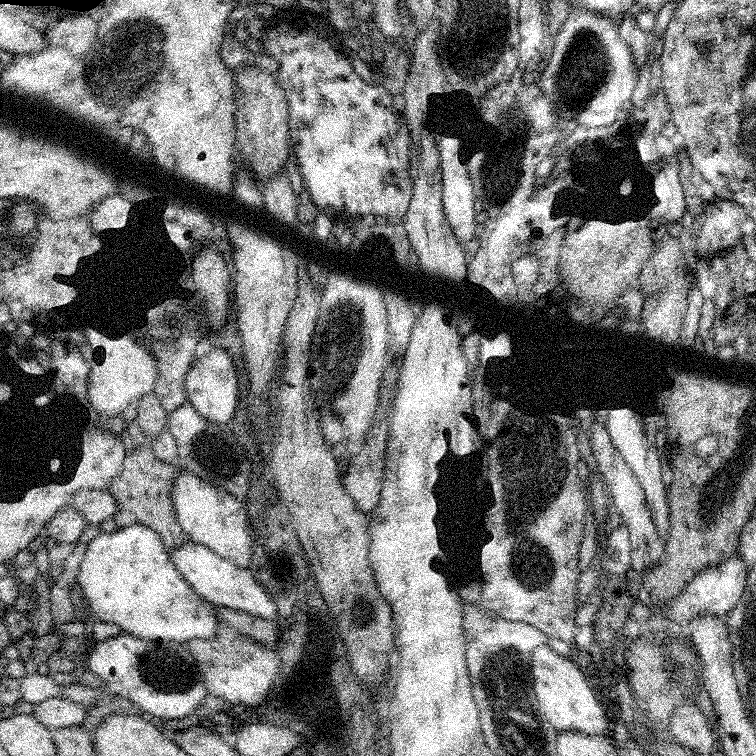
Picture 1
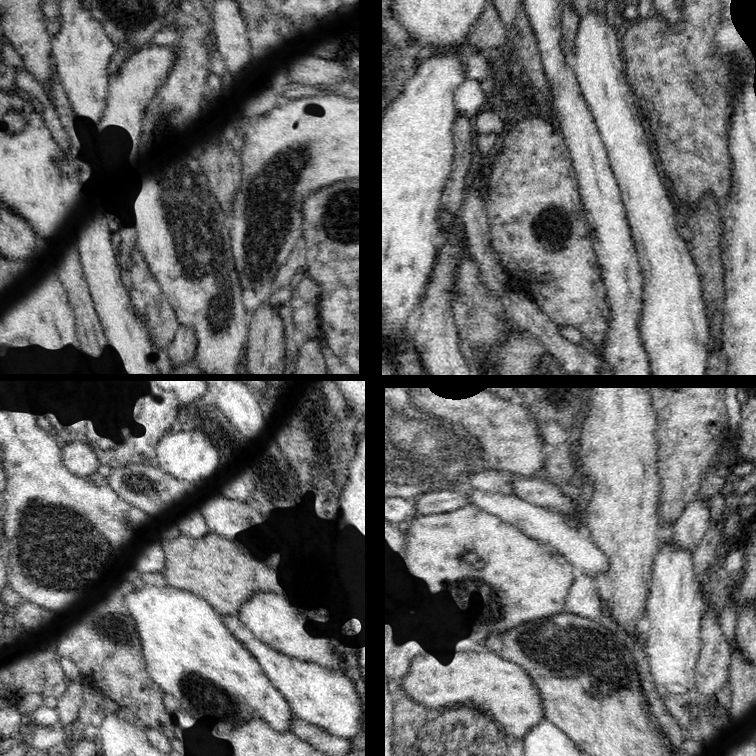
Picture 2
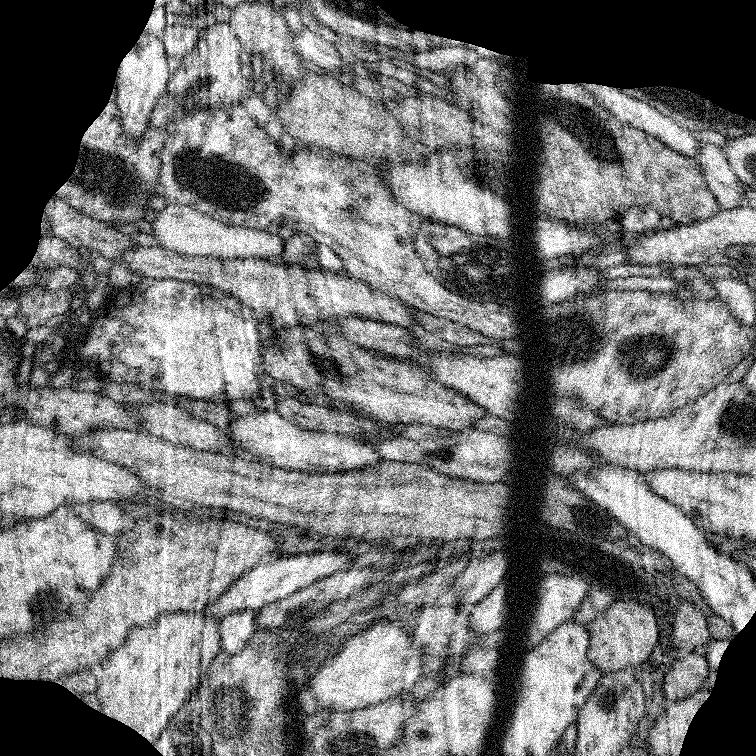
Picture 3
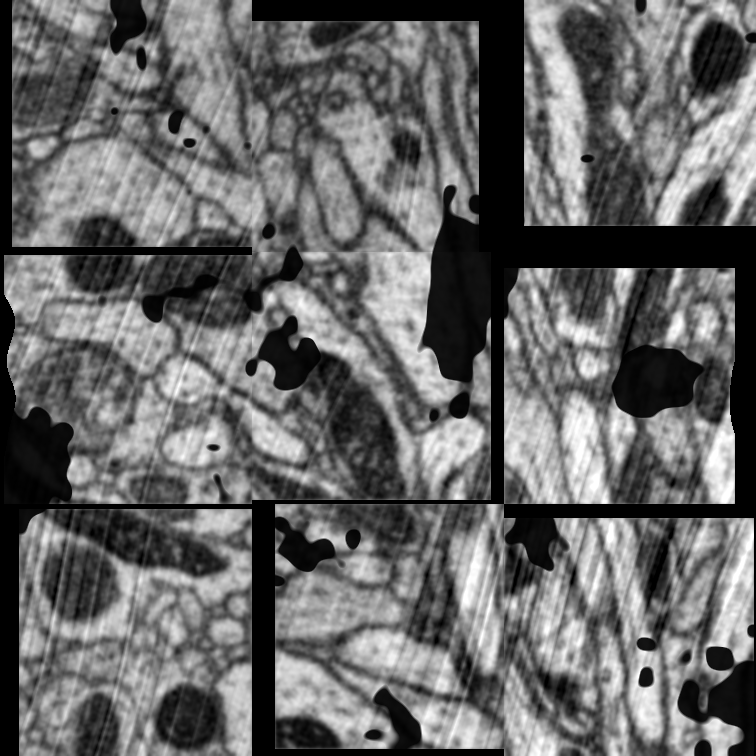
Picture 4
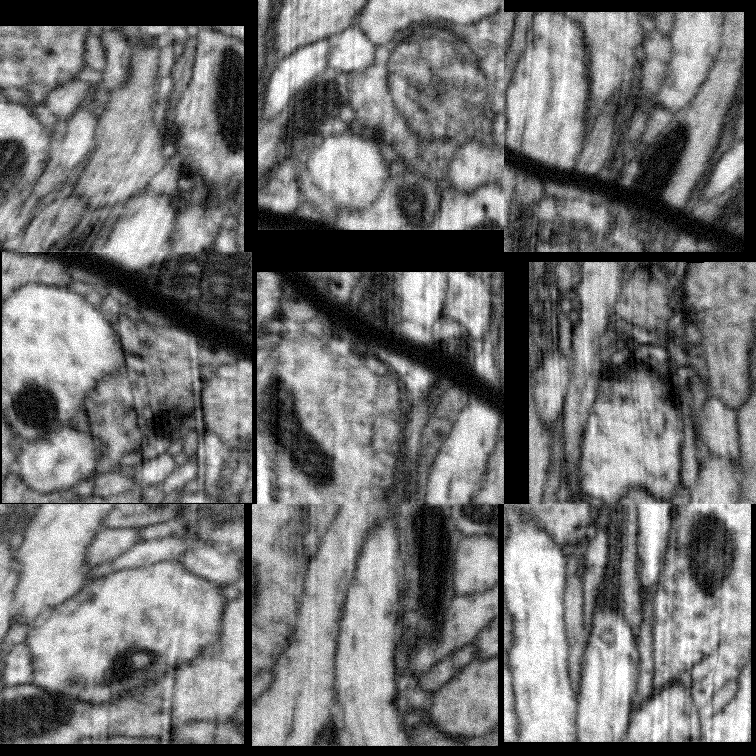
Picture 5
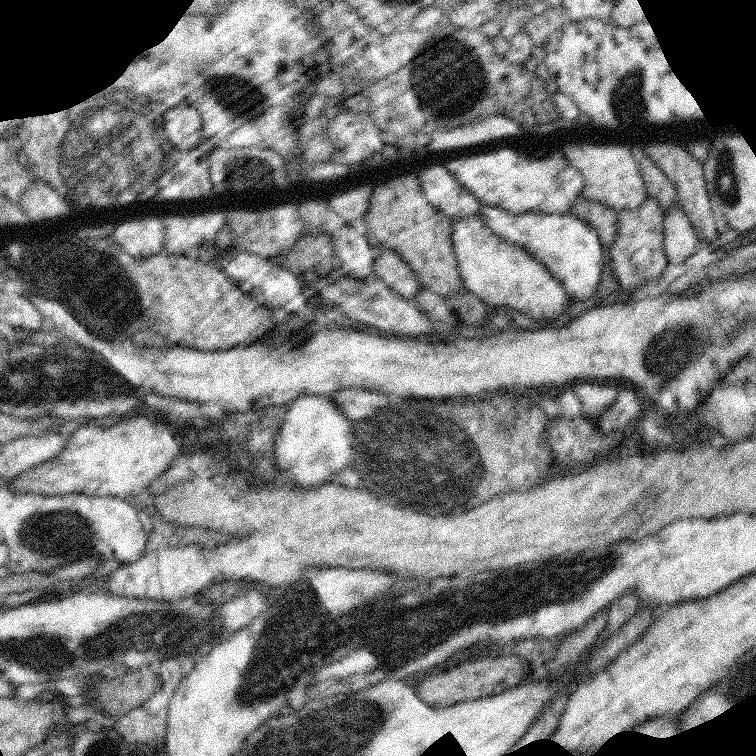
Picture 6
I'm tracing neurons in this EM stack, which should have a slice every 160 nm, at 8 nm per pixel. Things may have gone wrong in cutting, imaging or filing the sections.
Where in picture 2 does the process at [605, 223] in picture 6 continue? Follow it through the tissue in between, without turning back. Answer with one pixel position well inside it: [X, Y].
[318, 738]

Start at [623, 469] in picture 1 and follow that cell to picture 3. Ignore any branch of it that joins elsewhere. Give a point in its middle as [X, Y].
[693, 245]

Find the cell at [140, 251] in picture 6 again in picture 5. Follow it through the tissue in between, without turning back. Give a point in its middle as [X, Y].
[350, 50]

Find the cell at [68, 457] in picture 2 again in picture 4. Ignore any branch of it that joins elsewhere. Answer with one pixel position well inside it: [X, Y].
[80, 468]

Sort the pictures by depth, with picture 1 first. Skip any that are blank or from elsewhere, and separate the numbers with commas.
1, 3, 5, 2, 4, 6

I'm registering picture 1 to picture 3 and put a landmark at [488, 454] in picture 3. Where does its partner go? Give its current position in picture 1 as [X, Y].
[362, 329]

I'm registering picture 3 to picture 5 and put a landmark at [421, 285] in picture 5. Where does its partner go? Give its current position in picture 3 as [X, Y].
[391, 194]

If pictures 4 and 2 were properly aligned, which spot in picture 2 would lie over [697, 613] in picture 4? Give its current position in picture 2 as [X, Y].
[717, 225]

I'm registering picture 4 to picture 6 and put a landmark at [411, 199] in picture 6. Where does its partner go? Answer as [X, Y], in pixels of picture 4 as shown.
[326, 618]

